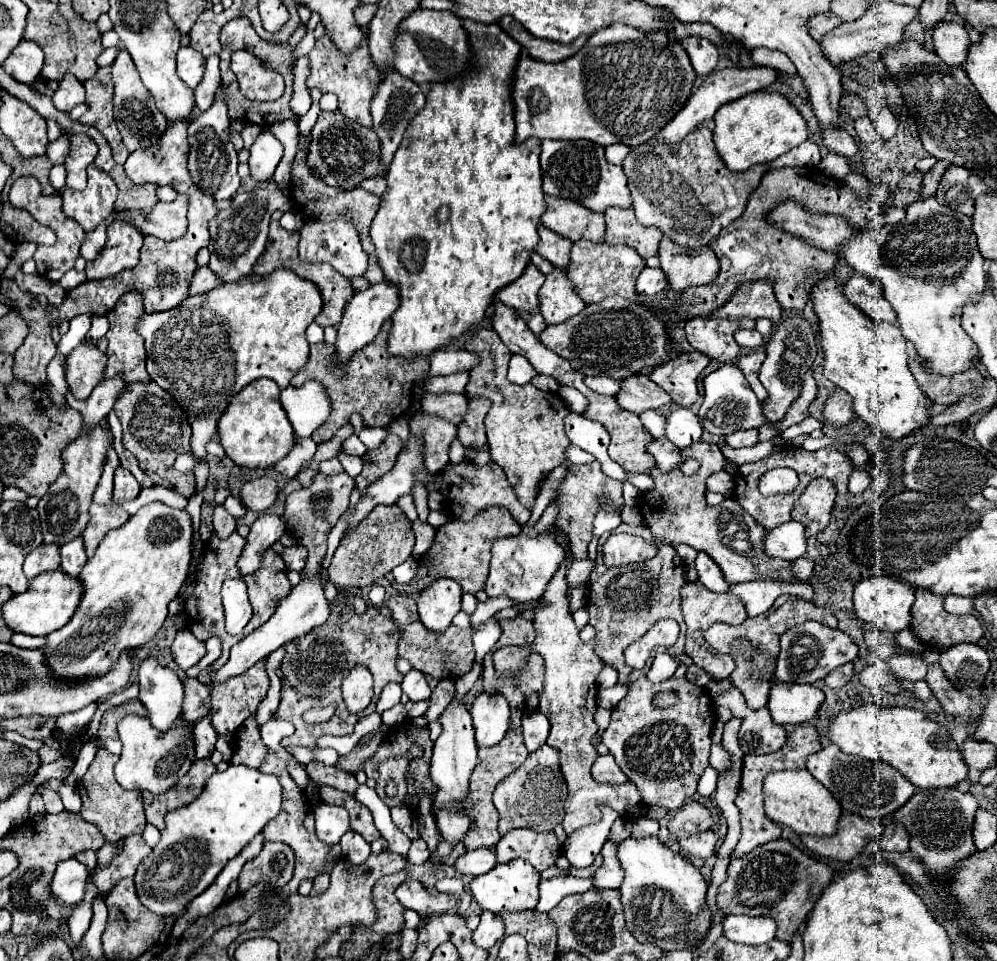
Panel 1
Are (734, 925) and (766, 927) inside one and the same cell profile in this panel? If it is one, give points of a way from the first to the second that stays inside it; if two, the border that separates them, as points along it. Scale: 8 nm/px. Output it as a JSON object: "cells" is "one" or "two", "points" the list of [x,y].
{"cells":"one","points":[[749,930]]}

